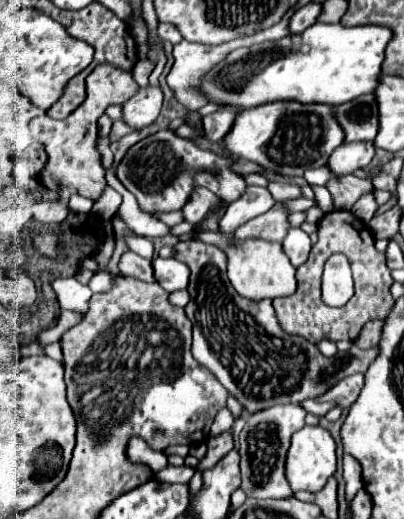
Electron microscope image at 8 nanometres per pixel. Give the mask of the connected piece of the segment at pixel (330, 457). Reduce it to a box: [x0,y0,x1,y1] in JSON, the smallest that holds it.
[286,427,336,493]

